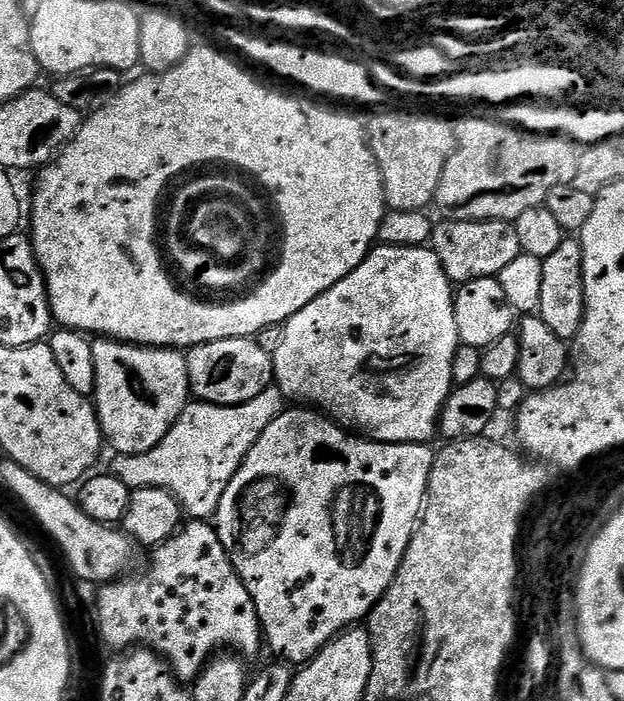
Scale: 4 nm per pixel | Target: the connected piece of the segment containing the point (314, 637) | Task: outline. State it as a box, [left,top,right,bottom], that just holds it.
[214,406,436,666]

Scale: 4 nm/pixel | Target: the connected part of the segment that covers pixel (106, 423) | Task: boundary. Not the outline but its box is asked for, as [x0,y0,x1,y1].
[92,338,190,456]

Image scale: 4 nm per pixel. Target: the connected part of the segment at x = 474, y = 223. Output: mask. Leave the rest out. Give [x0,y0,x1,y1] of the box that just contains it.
[430,218,521,286]

